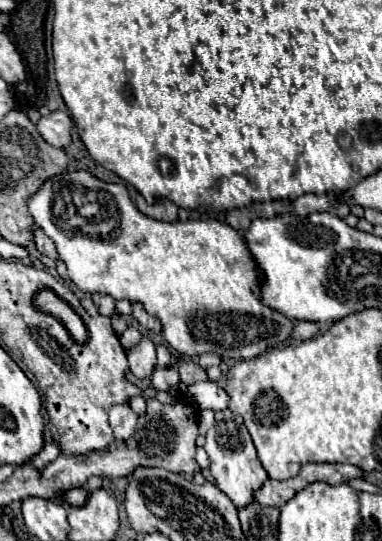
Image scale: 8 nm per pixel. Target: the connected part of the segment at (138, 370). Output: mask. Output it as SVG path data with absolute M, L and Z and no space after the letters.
M150 333L142 335L142 341L128 351L128 363L130 371L136 377L150 377L156 367L156 345L150 337Z

